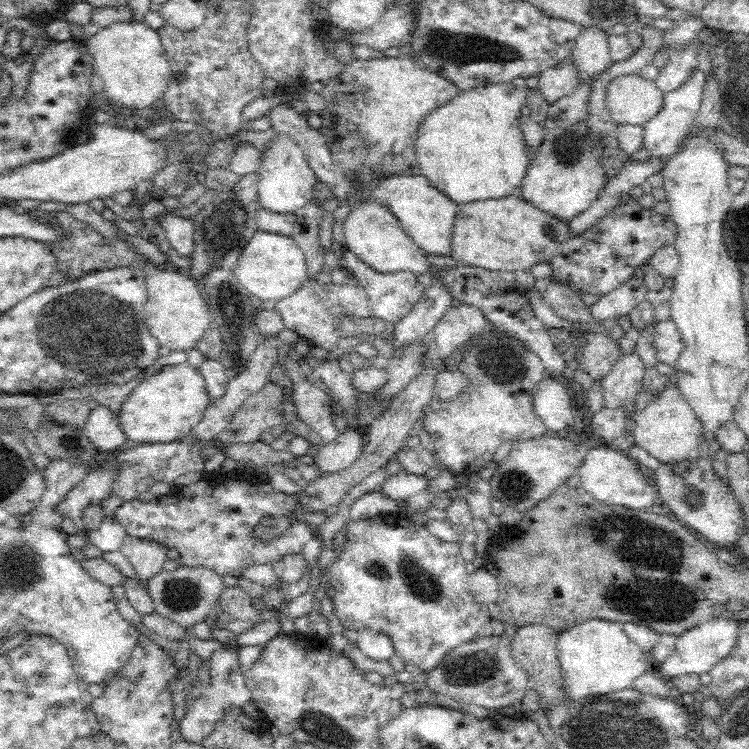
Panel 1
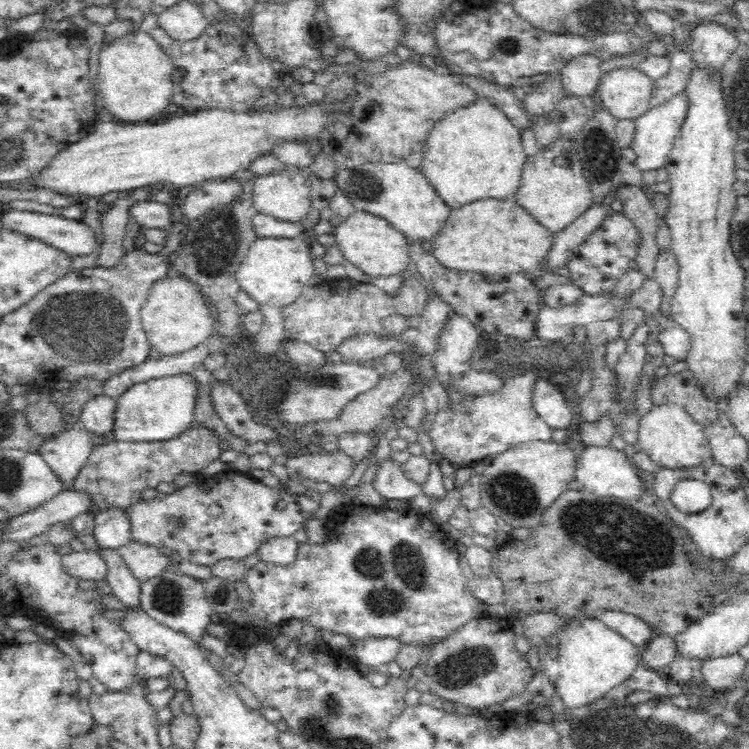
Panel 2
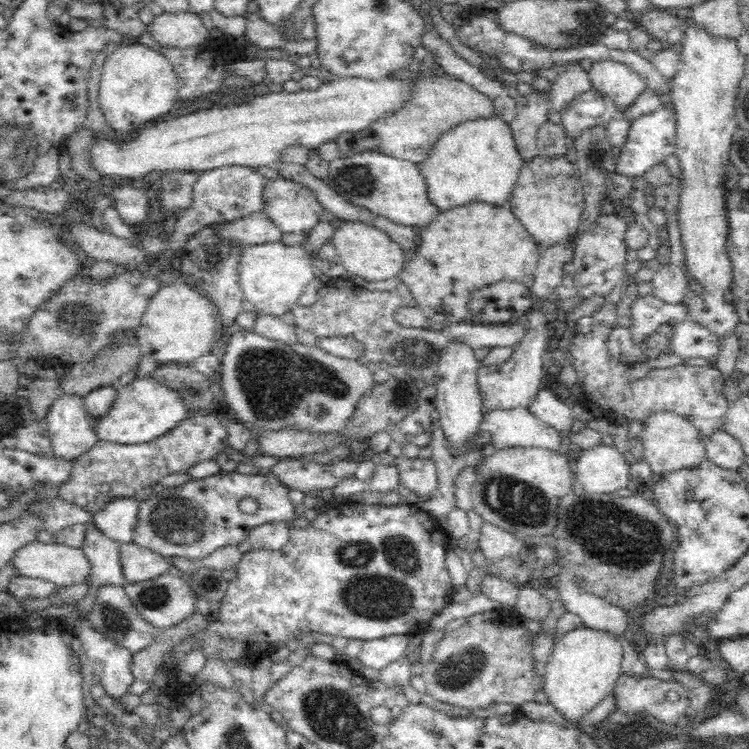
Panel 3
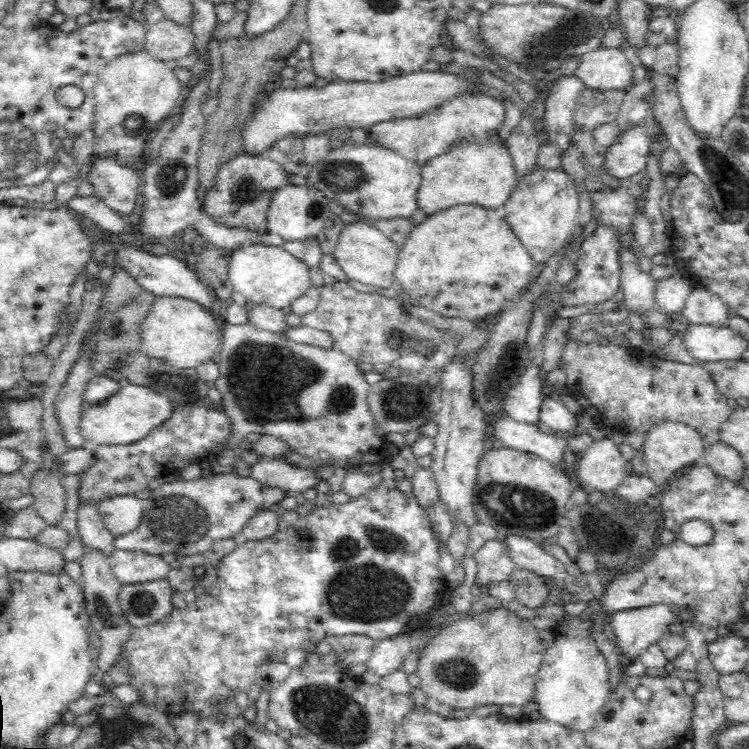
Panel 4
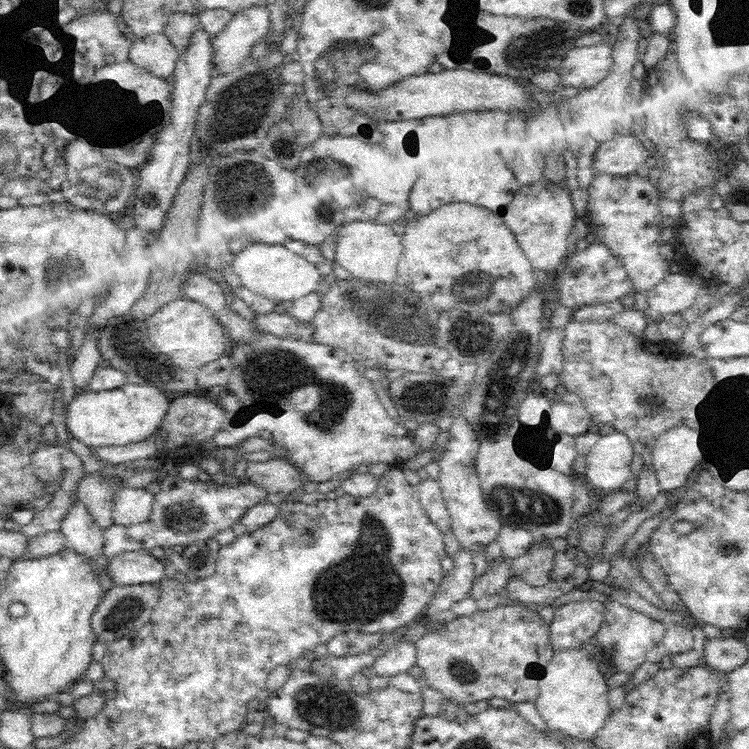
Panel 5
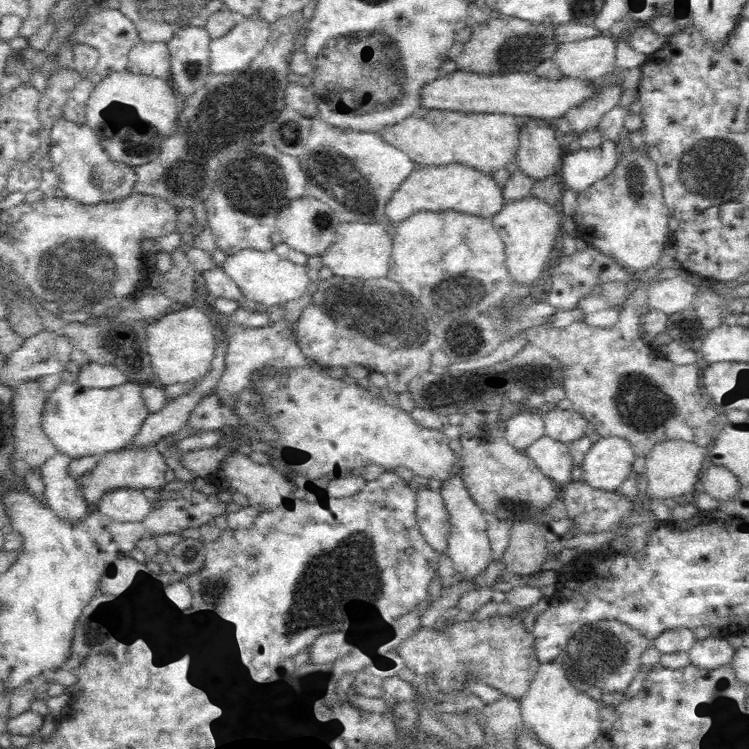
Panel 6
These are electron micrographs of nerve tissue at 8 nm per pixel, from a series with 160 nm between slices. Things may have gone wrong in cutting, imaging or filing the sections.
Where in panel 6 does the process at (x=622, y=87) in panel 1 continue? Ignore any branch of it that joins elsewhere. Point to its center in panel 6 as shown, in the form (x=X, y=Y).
(x=590, y=60)

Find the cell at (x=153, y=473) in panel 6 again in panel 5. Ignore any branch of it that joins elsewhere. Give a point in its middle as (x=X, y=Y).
(x=95, y=493)

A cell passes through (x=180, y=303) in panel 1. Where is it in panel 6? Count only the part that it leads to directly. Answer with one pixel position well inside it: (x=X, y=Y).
(x=182, y=345)

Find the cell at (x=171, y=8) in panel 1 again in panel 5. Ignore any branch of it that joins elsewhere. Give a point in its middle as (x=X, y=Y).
(x=156, y=54)

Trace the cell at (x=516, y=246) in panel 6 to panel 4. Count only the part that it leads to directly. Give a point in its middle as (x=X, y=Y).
(x=543, y=210)

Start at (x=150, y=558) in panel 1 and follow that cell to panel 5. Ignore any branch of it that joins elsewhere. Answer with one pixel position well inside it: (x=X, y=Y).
(x=141, y=567)

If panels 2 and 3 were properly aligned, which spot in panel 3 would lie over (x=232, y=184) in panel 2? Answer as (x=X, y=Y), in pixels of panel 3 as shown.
(x=232, y=184)

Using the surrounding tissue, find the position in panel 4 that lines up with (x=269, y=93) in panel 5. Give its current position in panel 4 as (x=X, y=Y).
(x=276, y=90)

